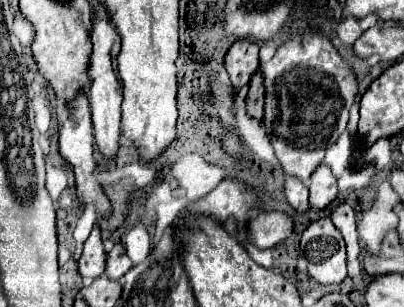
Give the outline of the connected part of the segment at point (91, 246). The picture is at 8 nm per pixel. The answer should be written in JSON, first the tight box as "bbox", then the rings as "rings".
{"bbox":[79,224,107,286],"rings":[[[95,224],[91,234],[89,234],[89,238],[87,238],[87,242],[85,242],[83,254],[79,258],[79,272],[83,276],[85,286],[89,286],[95,278],[99,278],[103,274],[105,260],[107,260],[107,254],[105,254],[105,248],[103,248],[101,230]]]}

